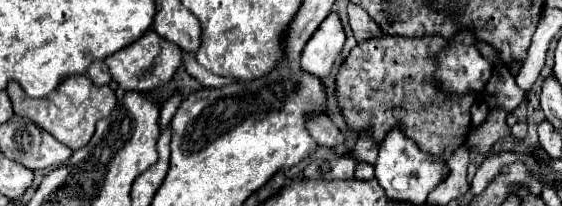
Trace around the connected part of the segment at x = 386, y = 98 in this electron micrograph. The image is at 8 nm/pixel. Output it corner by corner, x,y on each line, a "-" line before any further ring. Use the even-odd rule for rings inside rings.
381,36
371,38
367,42
357,44
345,62
339,68
335,78
335,96
341,108
341,114
347,126
361,138
363,134
371,134
379,144
389,130
399,128
407,138
417,142
417,146
431,158
439,158
447,162
453,152
465,144
465,136
471,130
471,106
475,102
473,94
465,94
461,98
445,98
433,82
435,72
435,56
445,48
447,40
439,36
423,36
423,38
403,38
403,36

